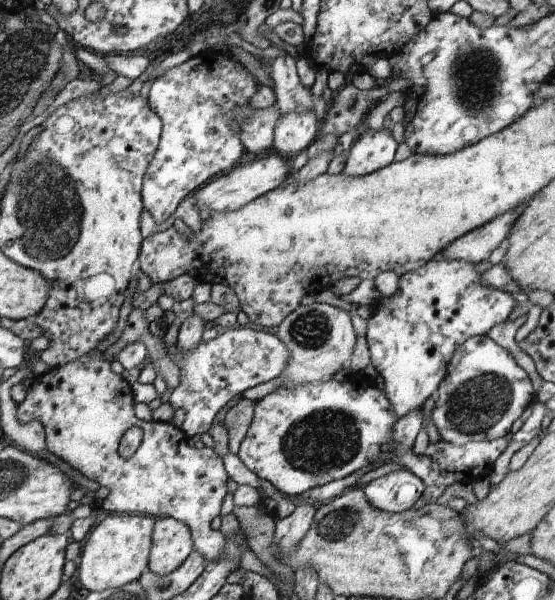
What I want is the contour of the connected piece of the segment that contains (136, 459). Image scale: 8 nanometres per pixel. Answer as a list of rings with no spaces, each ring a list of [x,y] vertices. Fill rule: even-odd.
[[[93,351],[62,366],[51,367],[45,374],[33,377],[33,383],[26,388],[26,397],[17,407],[17,420],[21,425],[41,421],[45,430],[46,447],[55,458],[63,459],[85,477],[109,489],[103,508],[107,511],[121,511],[127,514],[143,514],[159,518],[169,516],[185,522],[193,535],[194,551],[201,553],[207,563],[221,561],[225,555],[225,536],[221,530],[214,530],[211,521],[221,513],[223,499],[227,497],[227,473],[217,451],[209,448],[209,459],[201,459],[199,447],[189,447],[181,428],[171,422],[146,422],[133,413],[131,387],[115,375],[109,363],[99,356],[92,358]],[[129,427],[143,429],[143,441],[136,452],[125,461],[117,455],[117,443]]]

